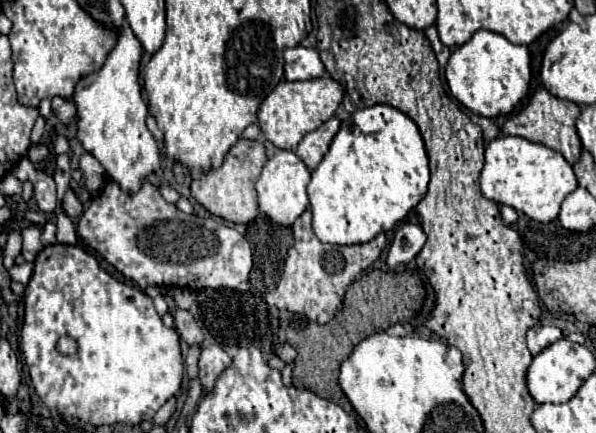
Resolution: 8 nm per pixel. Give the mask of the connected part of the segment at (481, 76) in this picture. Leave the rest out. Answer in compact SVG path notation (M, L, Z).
M478 30L466 44L456 48L448 60L446 66L446 82L452 92L452 96L466 106L470 112L486 118L496 118L502 114L510 114L522 98L528 94L528 84L530 84L530 52L526 46L516 46L508 42L504 36L490 32L490 30Z

